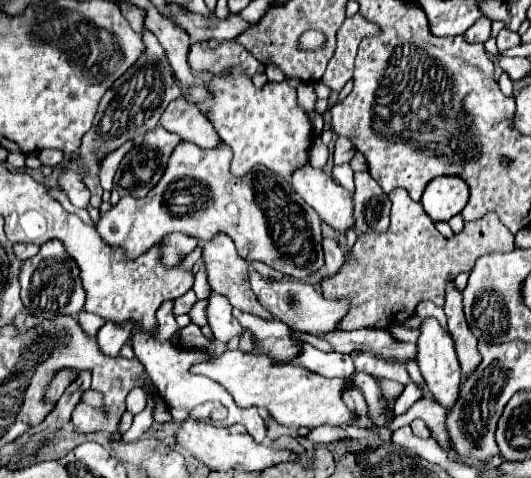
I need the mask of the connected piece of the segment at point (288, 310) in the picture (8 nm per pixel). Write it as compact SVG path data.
M249 267L249 279L259 303L263 303L267 311L271 311L279 321L283 321L295 331L305 331L315 337L335 333L339 331L341 319L349 311L349 299L325 299L321 291L303 281L271 281L261 277L253 267Z

